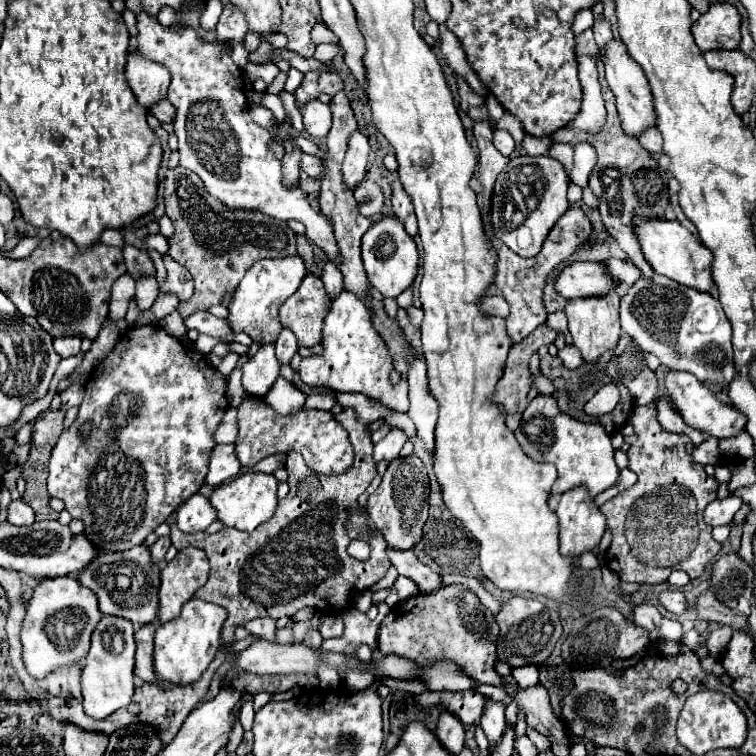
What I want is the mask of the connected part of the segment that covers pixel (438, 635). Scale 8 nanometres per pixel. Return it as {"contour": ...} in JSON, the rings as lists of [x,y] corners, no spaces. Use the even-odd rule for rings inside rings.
{"contour":[[[444,585],[428,595],[410,597],[392,607],[378,631],[378,649],[384,655],[402,655],[416,665],[452,661],[468,677],[502,687],[502,677],[494,671],[496,661],[496,621],[494,615],[462,585]]]}

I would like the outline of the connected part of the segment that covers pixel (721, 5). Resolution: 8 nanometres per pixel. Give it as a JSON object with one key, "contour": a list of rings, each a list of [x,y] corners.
{"contour":[[[718,1],[692,23],[692,35],[702,51],[736,49],[740,43],[740,13],[730,3]]]}

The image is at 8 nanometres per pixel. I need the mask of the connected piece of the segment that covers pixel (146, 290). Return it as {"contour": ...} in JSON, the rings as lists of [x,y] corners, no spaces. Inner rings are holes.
{"contour":[[[142,277],[136,281],[136,303],[140,309],[150,309],[152,301],[158,297],[156,277]]]}

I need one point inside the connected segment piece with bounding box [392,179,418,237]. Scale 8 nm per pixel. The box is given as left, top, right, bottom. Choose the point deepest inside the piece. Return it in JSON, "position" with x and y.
{"position":[402,204]}

